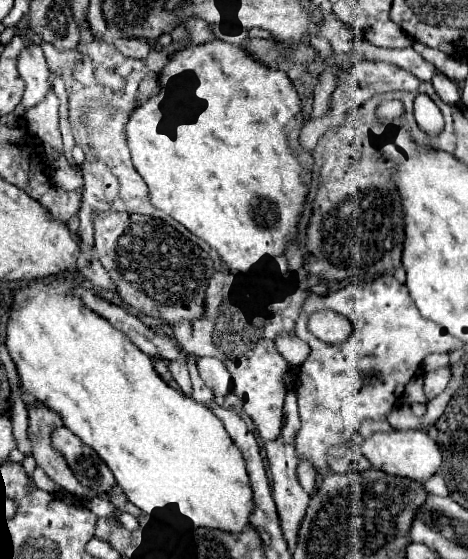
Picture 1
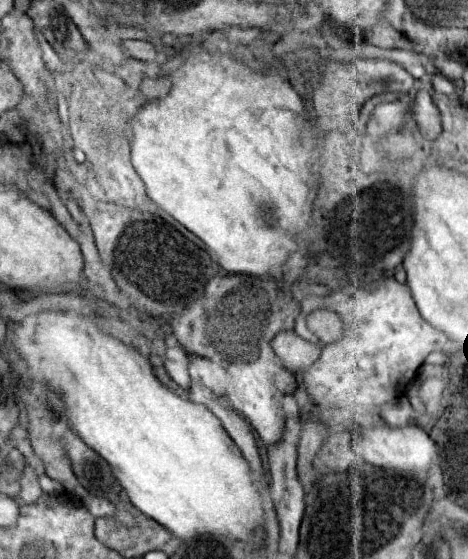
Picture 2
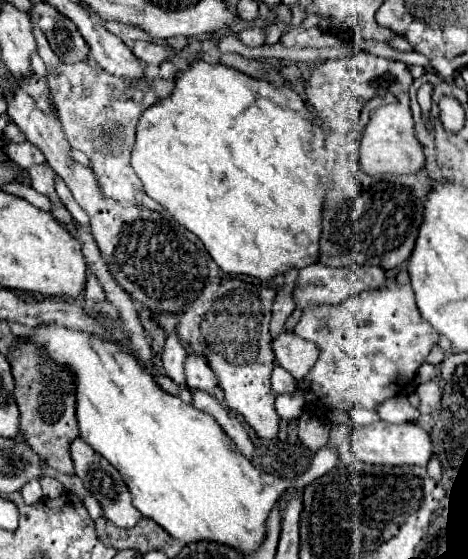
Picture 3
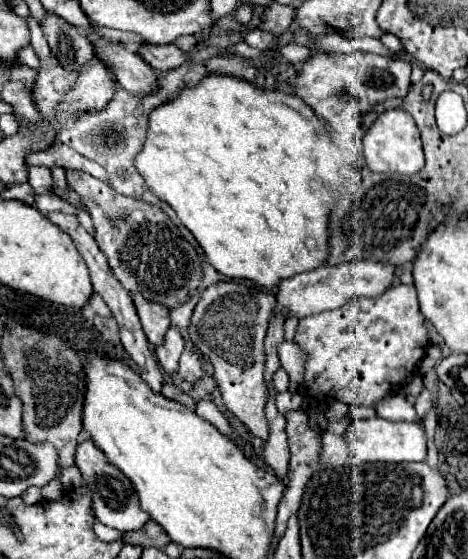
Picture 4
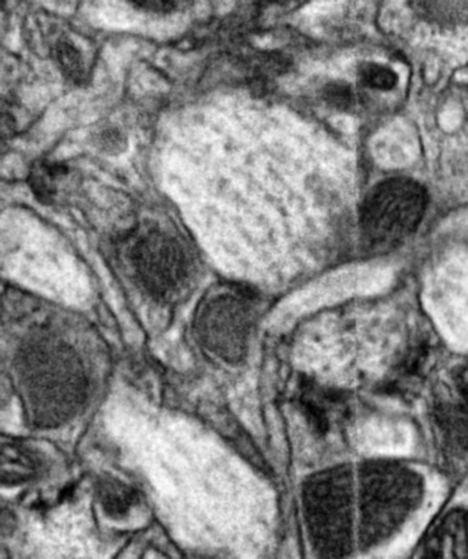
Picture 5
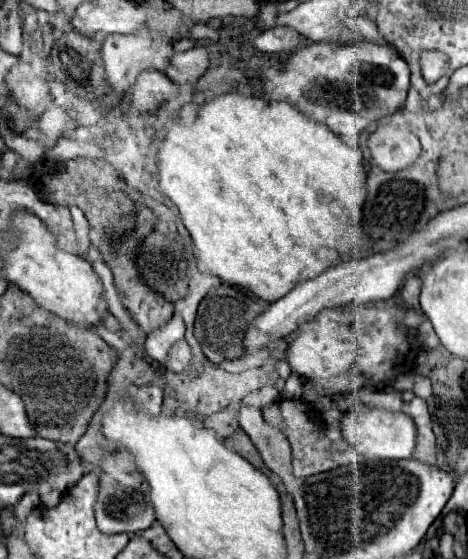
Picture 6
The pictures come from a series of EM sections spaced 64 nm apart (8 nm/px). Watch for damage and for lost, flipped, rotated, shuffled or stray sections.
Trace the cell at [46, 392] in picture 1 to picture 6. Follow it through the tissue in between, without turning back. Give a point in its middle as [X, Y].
[219, 510]

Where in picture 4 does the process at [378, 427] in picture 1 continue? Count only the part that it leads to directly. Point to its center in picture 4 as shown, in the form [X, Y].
[358, 412]

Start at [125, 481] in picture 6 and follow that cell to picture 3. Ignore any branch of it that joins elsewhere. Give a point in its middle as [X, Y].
[101, 479]

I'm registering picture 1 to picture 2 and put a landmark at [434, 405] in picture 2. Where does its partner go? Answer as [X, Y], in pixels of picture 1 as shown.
[434, 405]

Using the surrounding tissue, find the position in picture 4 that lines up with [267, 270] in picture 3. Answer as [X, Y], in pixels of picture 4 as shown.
[267, 270]

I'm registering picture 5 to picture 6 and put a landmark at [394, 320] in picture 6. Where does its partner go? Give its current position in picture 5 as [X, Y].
[394, 320]

